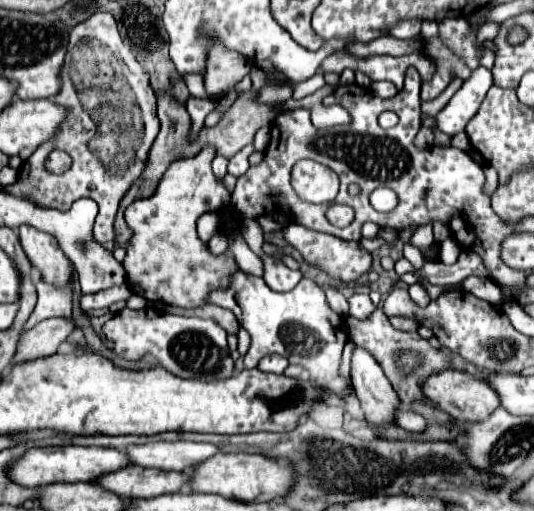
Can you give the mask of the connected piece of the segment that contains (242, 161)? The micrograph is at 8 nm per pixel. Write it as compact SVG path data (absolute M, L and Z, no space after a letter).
M248 145L248 147L244 147L242 151L238 151L234 157L230 157L230 161L228 161L228 173L232 173L232 175L242 175L242 173L246 173L246 169L250 167L248 155L250 155L252 151L254 151L254 147Z

